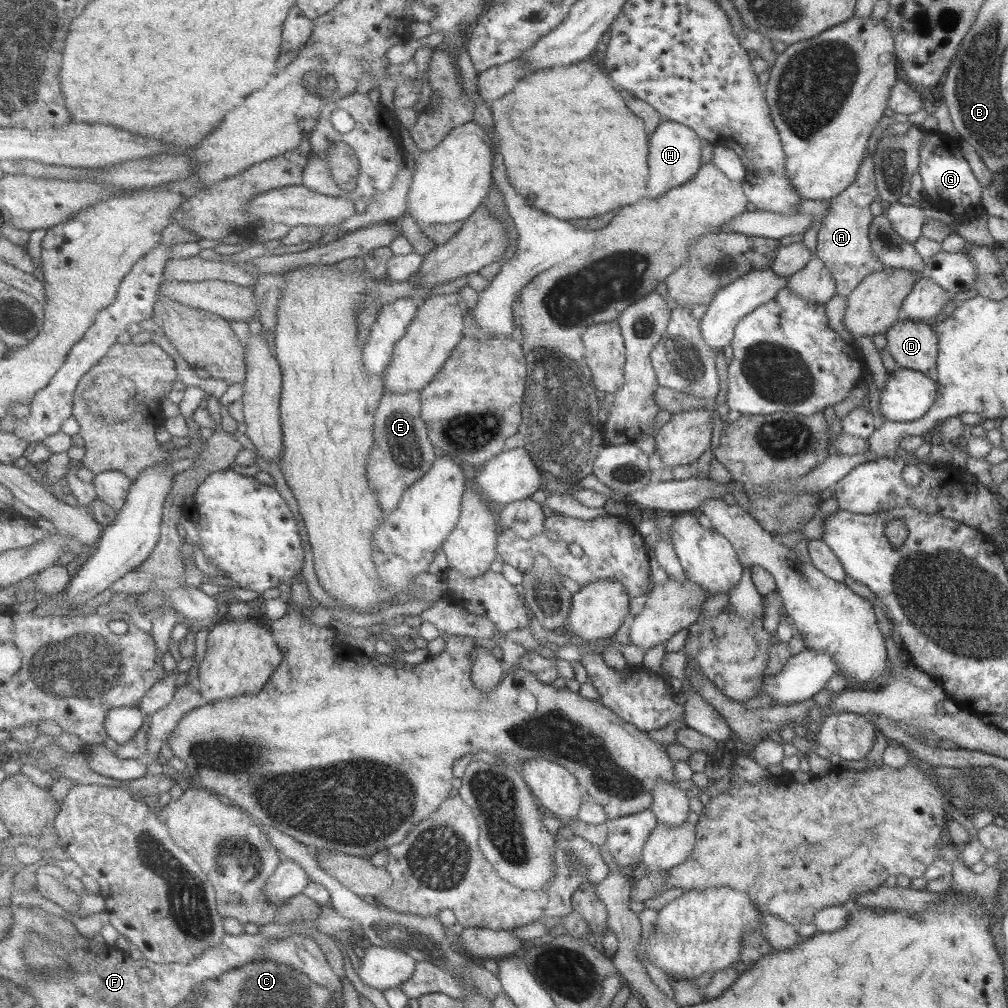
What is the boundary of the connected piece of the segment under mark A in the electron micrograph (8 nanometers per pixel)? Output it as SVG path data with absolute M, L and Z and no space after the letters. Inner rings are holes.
M879 122L878 127L869 135L866 153L858 168L855 180L837 196L827 200L828 210L821 218L820 228L817 232L815 254L817 258L821 259L821 262L825 263L832 274L836 282L835 294L837 296L847 297L864 276L881 268L880 262L874 258L870 251L867 229L869 221L873 217L869 213L869 204L878 195L872 156L884 128L885 124Z

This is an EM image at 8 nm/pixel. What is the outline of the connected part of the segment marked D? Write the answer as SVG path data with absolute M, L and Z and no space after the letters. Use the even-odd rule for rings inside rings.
M901 317L893 326L889 326L889 330L883 335L887 344L885 349L889 351L889 355L893 358L896 367L917 370L921 374L926 374L929 369L936 366L937 338L935 333L924 322L915 322Z

